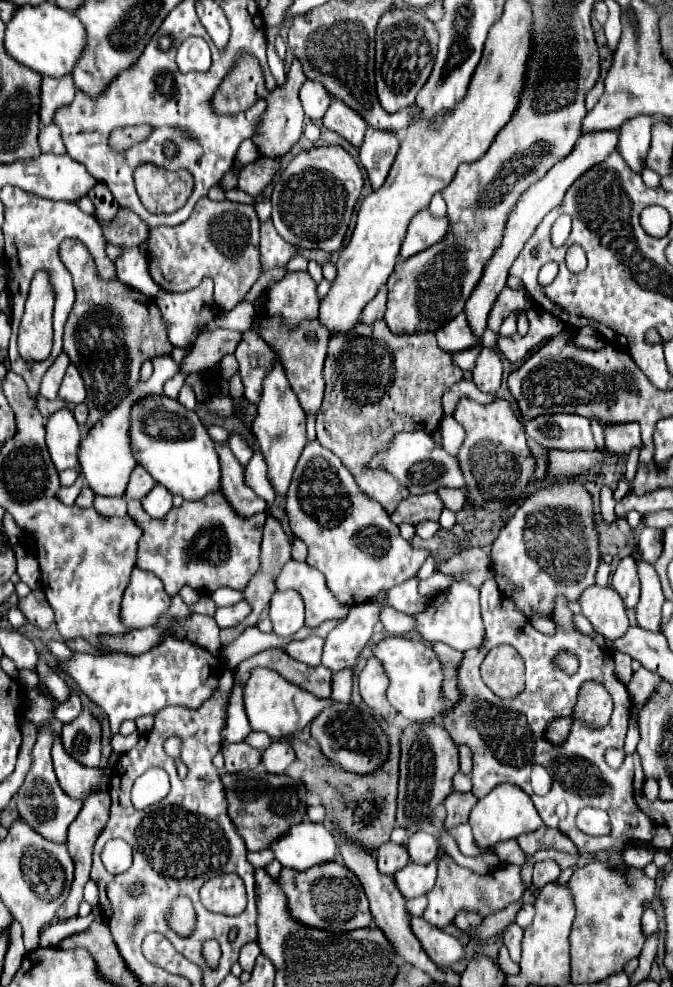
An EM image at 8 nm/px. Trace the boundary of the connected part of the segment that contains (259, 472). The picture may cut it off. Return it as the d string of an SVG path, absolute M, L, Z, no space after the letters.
M259 451L254 452L254 458L251 458L246 466L246 472L244 472L244 482L254 490L258 492L262 498L266 498L268 502L274 500L274 488L268 480L268 468L266 468L266 462L262 458L262 454Z

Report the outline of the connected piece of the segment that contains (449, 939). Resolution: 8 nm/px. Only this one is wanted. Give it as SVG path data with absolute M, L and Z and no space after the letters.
M410 914L408 918L410 918L410 928L412 928L414 936L420 940L422 948L426 950L426 954L440 968L448 968L450 964L458 962L464 956L462 946L460 946L460 942L454 936L442 932L440 928L434 928L426 920L422 920L422 916Z

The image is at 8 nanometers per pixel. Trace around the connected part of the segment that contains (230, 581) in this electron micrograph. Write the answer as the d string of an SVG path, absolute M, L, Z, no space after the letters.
M216 490L196 502L184 500L180 508L172 508L164 518L148 516L140 502L130 500L128 514L134 516L144 530L138 542L136 566L154 572L170 596L176 596L186 584L196 588L200 594L212 594L220 586L244 592L250 578L260 570L264 514L254 514L250 518L240 516L222 490Z

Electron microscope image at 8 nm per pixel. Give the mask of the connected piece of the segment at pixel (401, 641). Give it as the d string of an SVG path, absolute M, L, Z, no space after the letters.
M388 636L378 644L370 646L372 656L378 658L390 678L390 686L386 690L388 702L408 718L408 722L418 720L434 720L442 724L442 710L448 706L442 704L442 670L438 658L434 656L432 648L422 640L410 640L406 636Z

